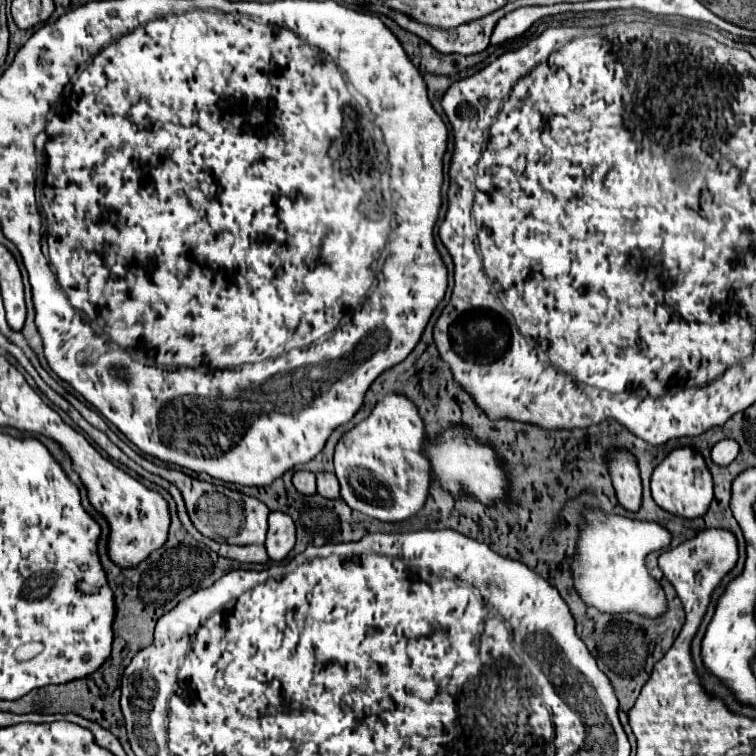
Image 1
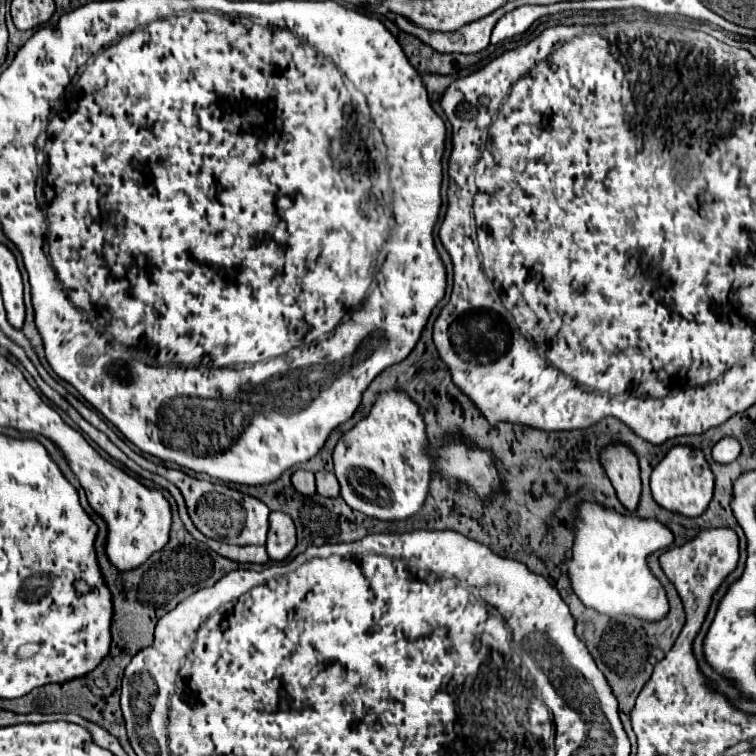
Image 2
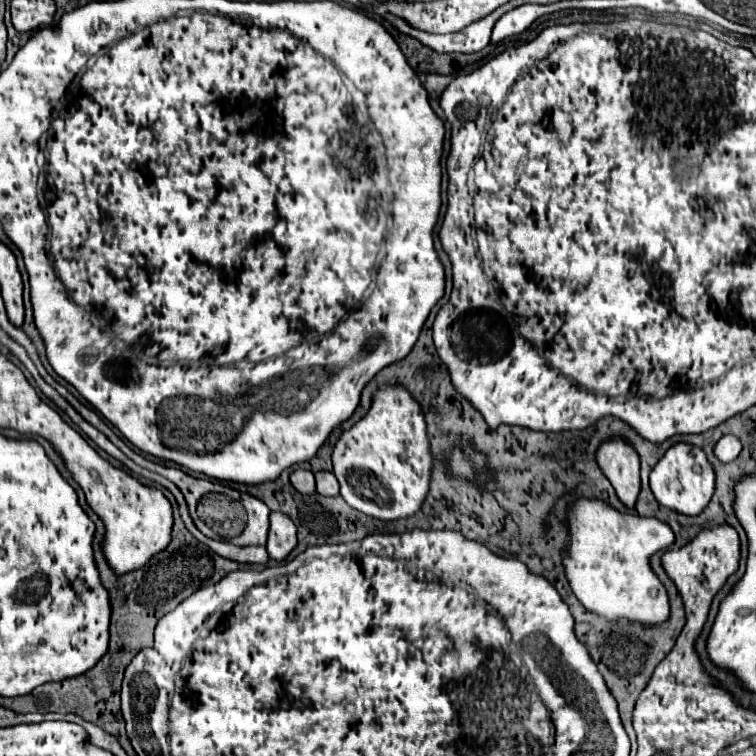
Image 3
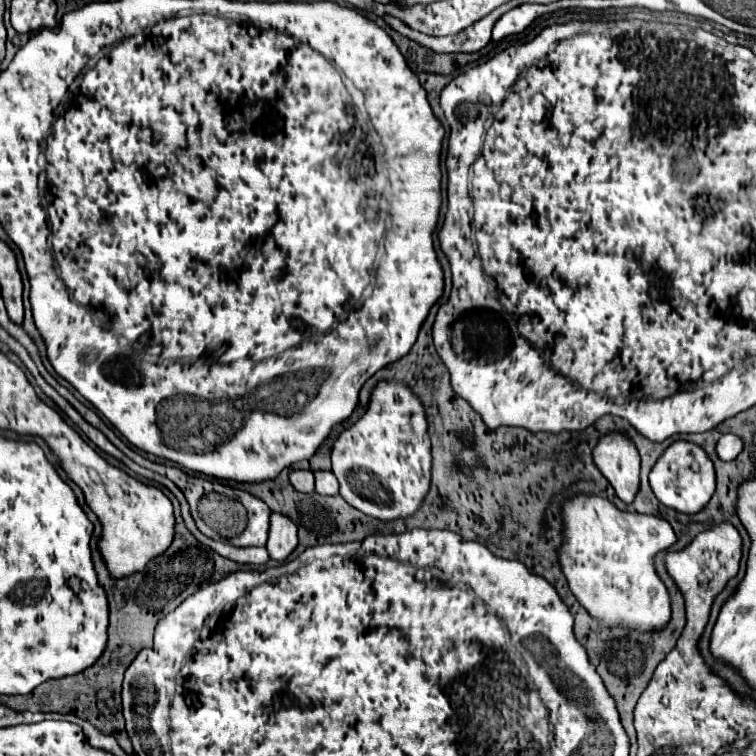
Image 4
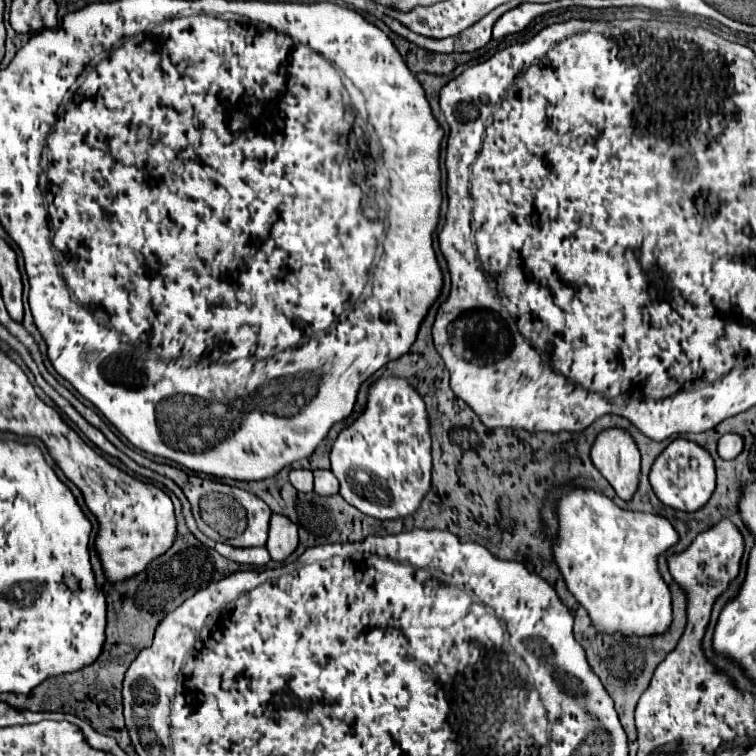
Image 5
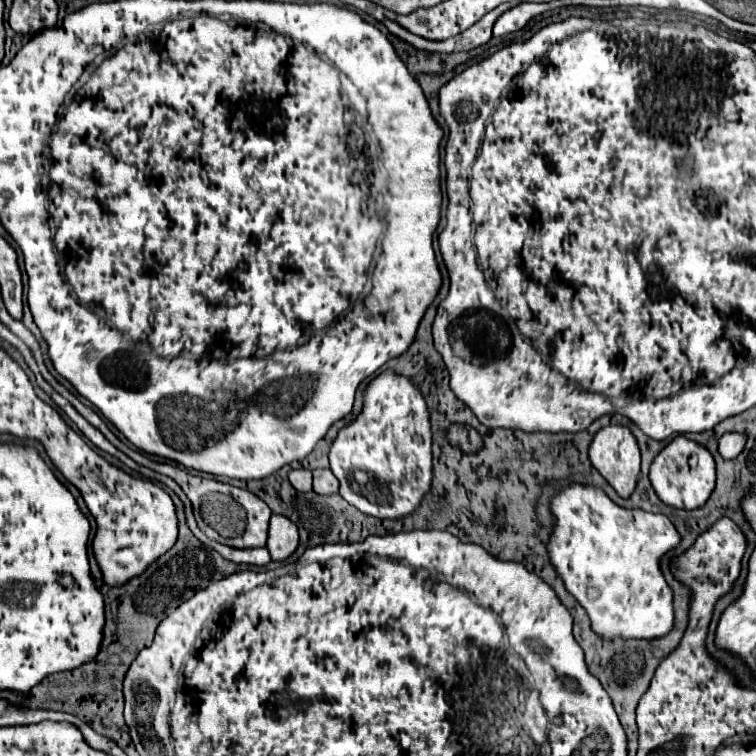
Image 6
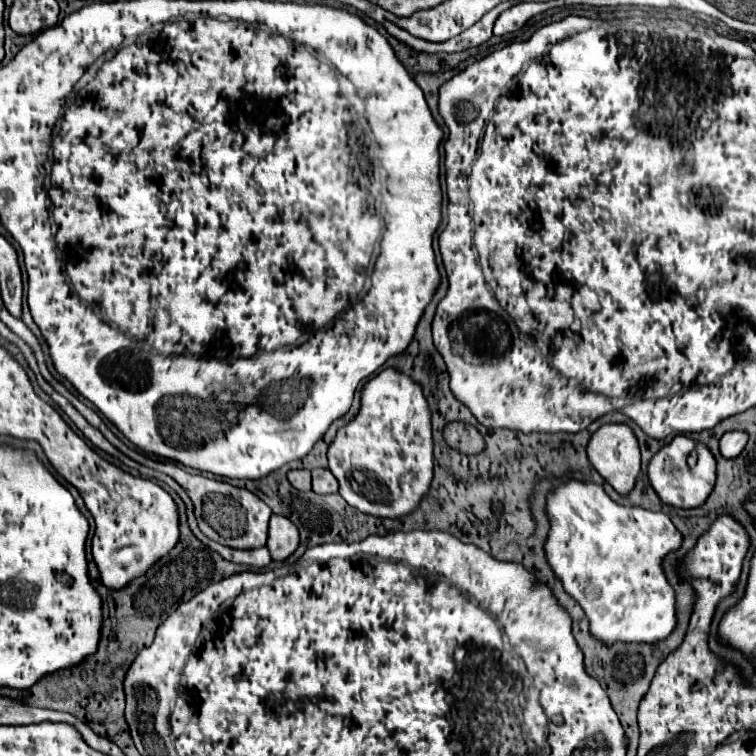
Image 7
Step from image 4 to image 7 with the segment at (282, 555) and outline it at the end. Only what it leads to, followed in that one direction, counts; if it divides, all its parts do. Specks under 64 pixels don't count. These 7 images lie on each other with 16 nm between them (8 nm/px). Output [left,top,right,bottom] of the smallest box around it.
[268,516,298,562]

